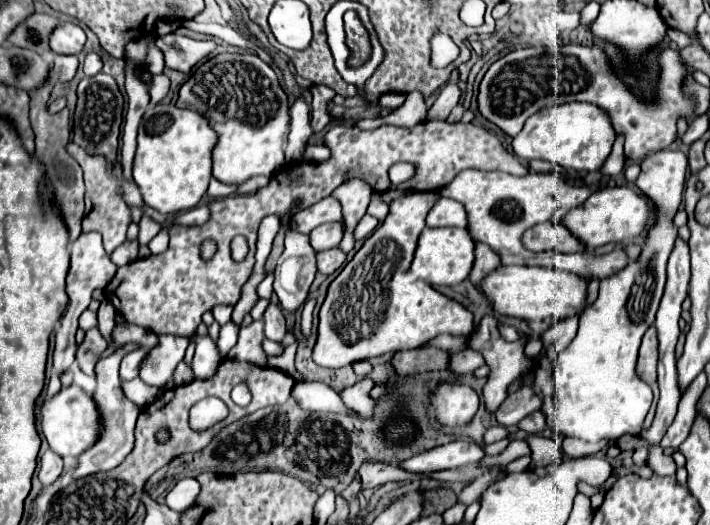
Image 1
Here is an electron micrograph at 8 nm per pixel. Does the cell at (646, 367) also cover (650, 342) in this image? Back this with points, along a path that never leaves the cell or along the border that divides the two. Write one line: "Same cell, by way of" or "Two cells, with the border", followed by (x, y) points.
Same cell, by way of (651, 355)

